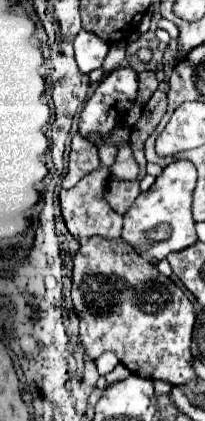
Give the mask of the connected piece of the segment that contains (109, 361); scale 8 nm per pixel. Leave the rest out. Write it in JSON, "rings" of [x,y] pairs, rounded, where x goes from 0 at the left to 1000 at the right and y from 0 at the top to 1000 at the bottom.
{"rings":[[[507,836],[488,850],[468,850],[468,874],[488,893],[517,893],[527,884],[546,884],[566,865],[576,865],[576,850],[546,836]]]}

